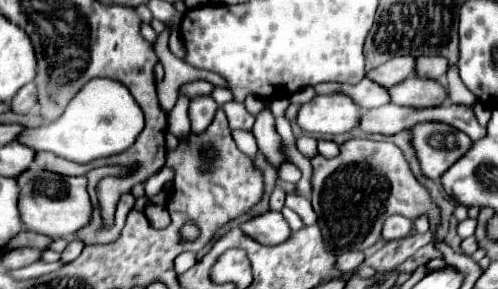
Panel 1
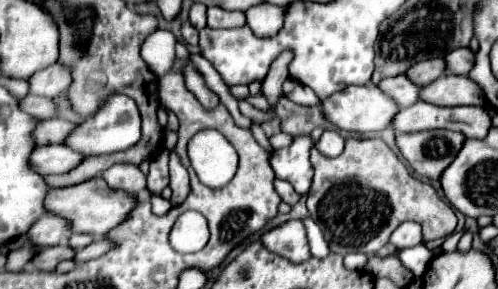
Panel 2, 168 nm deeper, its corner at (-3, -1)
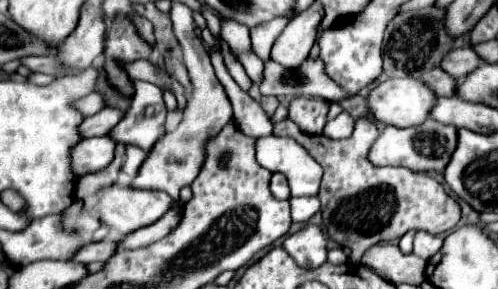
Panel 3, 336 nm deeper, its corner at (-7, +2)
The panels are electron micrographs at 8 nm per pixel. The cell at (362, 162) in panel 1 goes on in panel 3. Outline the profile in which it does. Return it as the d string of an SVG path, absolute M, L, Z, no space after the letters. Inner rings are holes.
M370 115L356 121L352 137L338 141L302 133L290 119L274 123L272 133L296 139L322 165L324 175L318 199L322 201L324 227L330 239L352 251L352 265L358 265L364 251L380 241L396 241L410 229L440 235L452 231L460 221L460 205L428 173L414 173L404 167L376 167L368 161L368 151L380 133Z

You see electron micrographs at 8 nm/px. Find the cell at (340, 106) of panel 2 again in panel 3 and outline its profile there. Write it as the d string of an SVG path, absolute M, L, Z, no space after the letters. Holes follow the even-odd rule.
M386 79L382 81L368 97L370 115L384 123L384 125L396 125L396 127L414 127L424 123L430 117L432 107L436 105L438 95L420 79Z

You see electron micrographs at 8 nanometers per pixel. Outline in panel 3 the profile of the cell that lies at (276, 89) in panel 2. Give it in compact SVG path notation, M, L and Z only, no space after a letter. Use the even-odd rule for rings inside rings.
M314 1L308 9L298 13L276 39L270 57L282 67L298 67L310 53L310 45L316 41L318 23L324 17L324 7Z

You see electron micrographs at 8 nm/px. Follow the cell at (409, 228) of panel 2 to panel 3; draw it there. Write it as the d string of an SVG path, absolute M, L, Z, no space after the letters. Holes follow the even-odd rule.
M416 233L416 237L414 237L414 253L418 255L418 257L422 257L422 259L430 259L440 247L442 247L442 243L444 241L440 241L440 237L436 237L436 235L428 235L428 233Z

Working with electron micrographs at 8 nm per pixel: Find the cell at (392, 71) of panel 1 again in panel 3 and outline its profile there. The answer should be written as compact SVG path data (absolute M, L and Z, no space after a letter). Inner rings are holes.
M462 47L462 49L450 51L442 59L440 67L444 71L450 71L450 75L456 75L456 79L462 81L466 75L470 75L472 71L476 71L480 67L480 63L482 63L482 59L474 51L474 47Z

